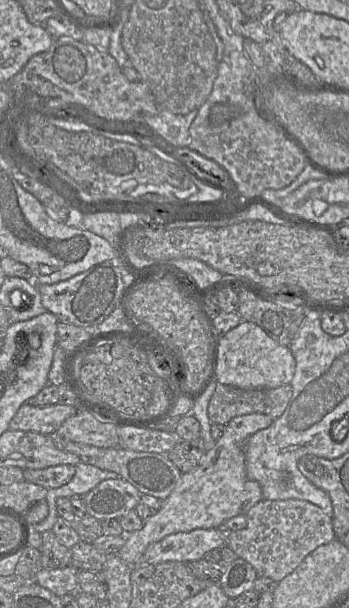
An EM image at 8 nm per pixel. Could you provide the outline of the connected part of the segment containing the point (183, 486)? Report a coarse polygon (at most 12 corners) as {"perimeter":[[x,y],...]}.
{"perimeter":[[232,418],[117,553],[135,566],[167,535],[218,528],[263,500],[244,444],[274,419]]}

